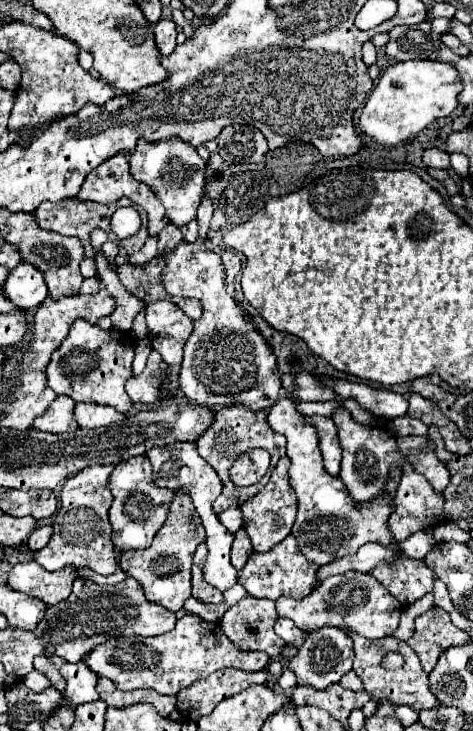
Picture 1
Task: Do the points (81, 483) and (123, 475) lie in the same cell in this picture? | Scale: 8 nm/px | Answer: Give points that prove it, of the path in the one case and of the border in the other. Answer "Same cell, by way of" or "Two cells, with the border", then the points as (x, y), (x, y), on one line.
Two cells, with the border (117, 463), (116, 469), (110, 474), (108, 488), (113, 496), (113, 502), (109, 511), (109, 521), (112, 527), (111, 539), (118, 554)

